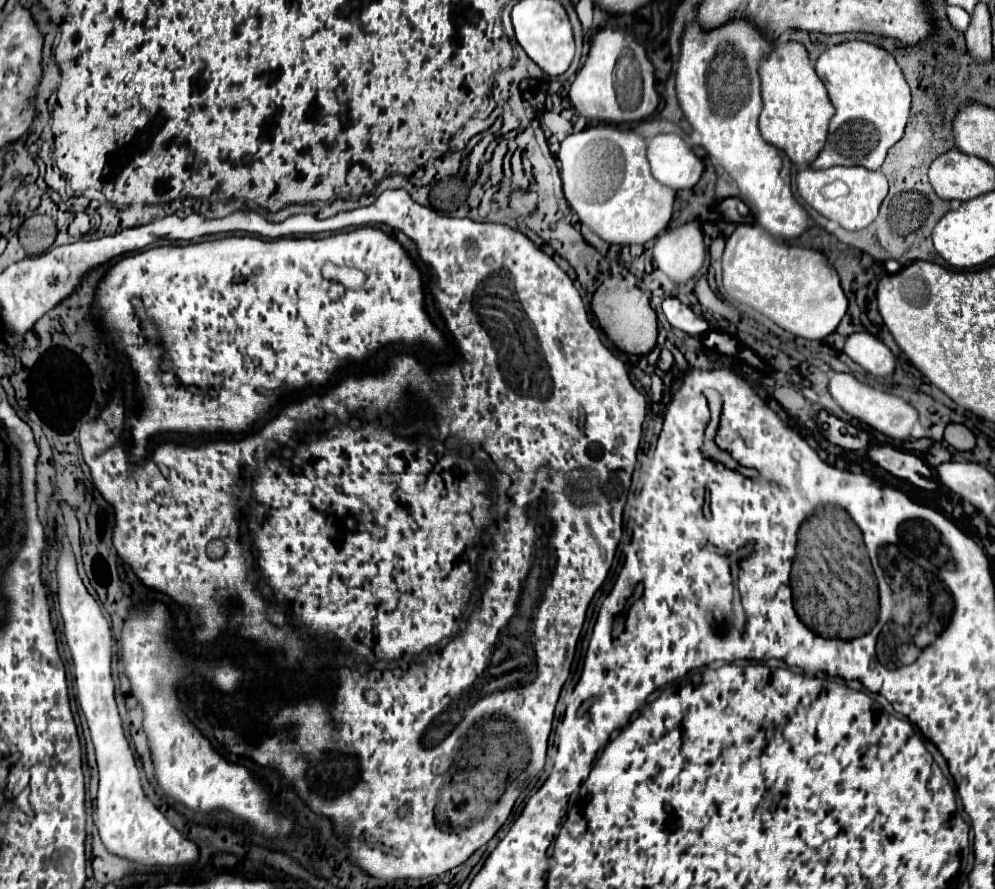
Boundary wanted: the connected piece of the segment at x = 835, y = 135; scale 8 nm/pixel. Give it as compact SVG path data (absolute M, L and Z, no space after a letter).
M851 40L827 48L815 62L815 72L829 92L835 116L829 124L827 144L811 168L863 166L879 170L887 150L903 138L911 106L911 92L895 58L875 44Z

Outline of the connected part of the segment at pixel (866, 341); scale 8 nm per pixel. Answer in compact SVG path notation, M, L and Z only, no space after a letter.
M869 332L851 334L845 342L843 352L873 376L889 376L895 370L893 352Z

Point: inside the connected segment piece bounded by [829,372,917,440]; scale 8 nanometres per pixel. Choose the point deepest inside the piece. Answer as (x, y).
(890, 415)

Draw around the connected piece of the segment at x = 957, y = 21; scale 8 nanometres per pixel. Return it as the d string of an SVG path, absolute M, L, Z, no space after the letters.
M947 6L947 18L949 18L951 26L955 30L959 30L959 34L965 34L971 16L963 8L959 8L959 6Z

